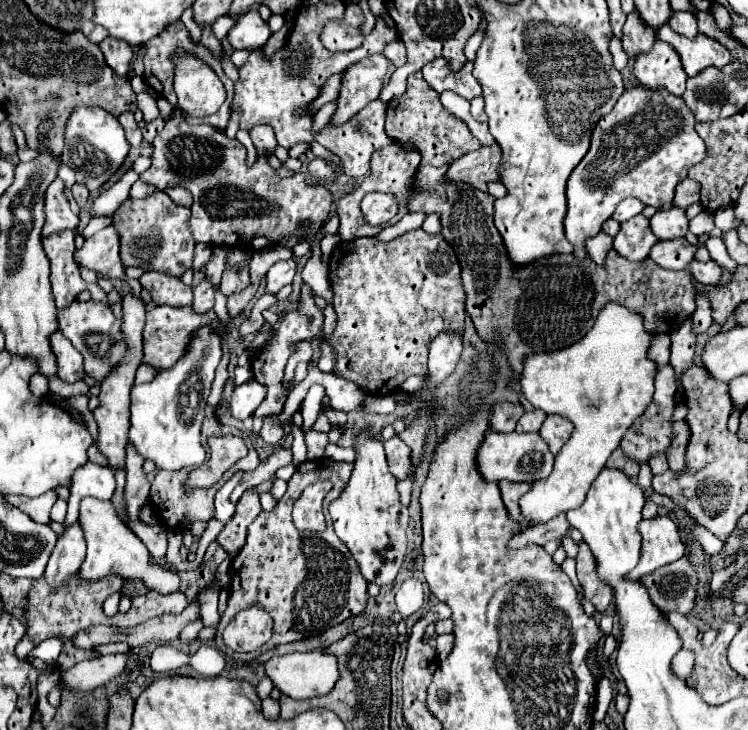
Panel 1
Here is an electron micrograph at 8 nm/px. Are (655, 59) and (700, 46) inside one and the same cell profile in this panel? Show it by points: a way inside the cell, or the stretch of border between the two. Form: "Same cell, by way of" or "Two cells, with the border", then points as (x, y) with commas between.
Two cells, with the border (658, 38), (661, 41), (668, 42), (669, 45), (673, 46), (673, 49), (676, 49), (685, 71)

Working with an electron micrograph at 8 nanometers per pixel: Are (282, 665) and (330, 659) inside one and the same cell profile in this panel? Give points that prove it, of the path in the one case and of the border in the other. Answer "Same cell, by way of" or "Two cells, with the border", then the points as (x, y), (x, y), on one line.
Same cell, by way of (305, 675)

